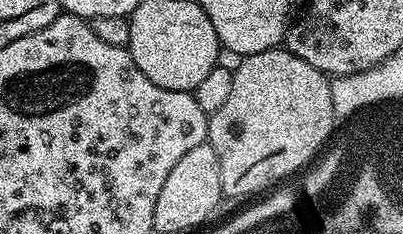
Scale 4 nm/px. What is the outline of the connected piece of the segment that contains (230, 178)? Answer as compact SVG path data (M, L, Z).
M284 47L259 51L255 55L244 57L239 69L233 71L231 92L223 107L208 114L207 144L213 148L219 159L219 183L226 198L252 198L254 195L264 194L278 183L289 179L284 177L299 172L321 148L321 152L326 148L327 142L335 133L329 82L330 78L326 74L311 67L311 63L303 63L299 55L290 53Z

